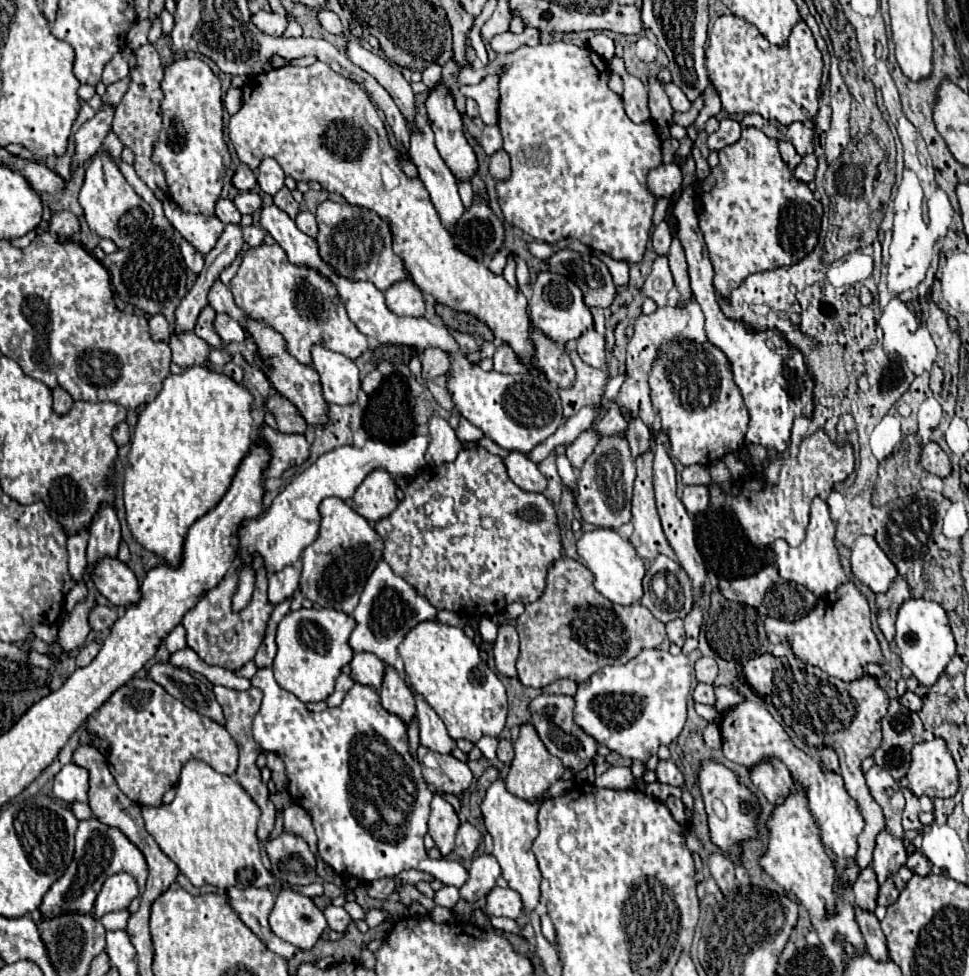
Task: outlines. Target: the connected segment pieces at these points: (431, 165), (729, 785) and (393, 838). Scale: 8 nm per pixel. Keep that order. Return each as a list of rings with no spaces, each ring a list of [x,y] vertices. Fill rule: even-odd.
[[[418,114],[418,128],[422,128],[422,132],[426,132],[426,136],[422,136],[422,140],[414,140],[414,136],[410,136],[410,158],[414,160],[414,164],[418,164],[418,174],[420,174],[420,180],[424,182],[426,190],[430,192],[430,200],[434,204],[434,208],[438,210],[440,214],[440,220],[446,228],[454,228],[456,222],[462,218],[464,214],[464,204],[460,200],[460,194],[458,194],[458,184],[454,180],[454,174],[450,172],[450,168],[446,168],[444,160],[440,158],[438,154],[438,148],[434,144],[434,132],[428,124],[428,118],[422,118]]]
[[[712,760],[702,764],[702,768],[700,768],[700,792],[704,796],[704,804],[706,804],[706,812],[708,812],[708,824],[710,824],[712,842],[724,852],[740,854],[738,840],[752,838],[752,836],[758,834],[758,830],[756,830],[756,824],[758,824],[756,822],[756,814],[760,810],[756,806],[756,798],[752,798],[750,790],[738,782],[738,776],[732,770],[728,770],[722,764],[716,764]],[[716,800],[724,806],[724,816],[722,818],[714,810],[714,802]]]
[[[260,668],[252,678],[252,686],[264,692],[260,710],[254,716],[254,740],[262,750],[282,758],[288,776],[288,792],[292,800],[312,816],[320,858],[334,868],[336,874],[354,876],[362,884],[370,884],[380,878],[396,878],[402,870],[414,868],[456,888],[468,880],[468,872],[460,862],[448,862],[446,858],[432,860],[426,854],[424,836],[428,832],[426,822],[430,816],[432,792],[422,778],[418,760],[410,754],[404,720],[382,708],[376,688],[354,684],[340,706],[324,712],[310,712],[304,702],[276,682],[272,668]]]

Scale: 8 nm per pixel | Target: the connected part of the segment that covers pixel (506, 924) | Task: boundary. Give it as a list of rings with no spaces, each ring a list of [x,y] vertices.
[[[492,916],[490,922],[492,922],[494,928],[500,928],[500,930],[512,932],[512,934],[518,934],[518,924],[512,918],[496,918],[496,916]]]

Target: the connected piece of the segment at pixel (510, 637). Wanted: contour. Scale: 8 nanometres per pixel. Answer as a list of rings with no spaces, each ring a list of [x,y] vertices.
[[[510,622],[498,626],[498,638],[494,642],[494,660],[497,671],[510,678],[517,677],[518,634]]]

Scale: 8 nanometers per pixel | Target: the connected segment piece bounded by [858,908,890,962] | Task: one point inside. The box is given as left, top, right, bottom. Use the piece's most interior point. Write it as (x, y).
(875, 942)

